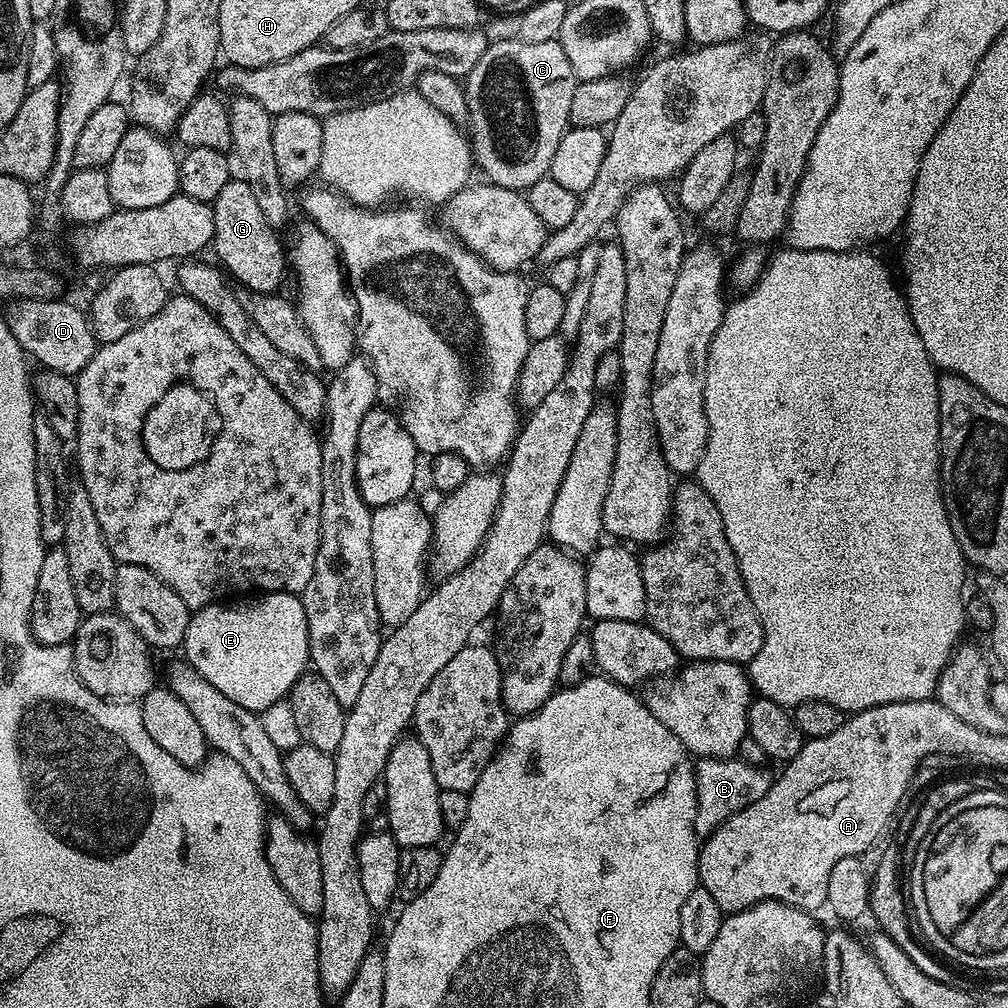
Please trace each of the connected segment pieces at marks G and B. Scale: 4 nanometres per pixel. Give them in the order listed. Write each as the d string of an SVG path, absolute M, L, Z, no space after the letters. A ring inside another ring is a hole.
M230 179L226 182L226 186L222 186L222 191L218 194L218 198L212 201L211 206L214 210L214 238L211 247L216 248L217 258L215 257L215 259L222 265L223 271L237 285L239 285L238 283L245 284L243 287L249 292L275 293L279 289L276 287L284 280L286 252L284 256L284 248L280 245L280 236L276 230L271 228L270 223L266 222L266 217L262 214L262 209L258 206L253 191L246 186L245 182Z
M700 758L695 761L696 769L696 817L694 818L694 830L697 837L706 838L718 826L722 826L734 814L738 814L746 806L758 802L766 790L770 790L773 777L764 773L763 767L748 764L739 758Z

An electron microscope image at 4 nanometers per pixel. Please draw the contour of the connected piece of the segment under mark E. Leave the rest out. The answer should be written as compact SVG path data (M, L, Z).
M266 592L255 598L240 598L235 602L217 602L192 612L186 626L186 638L182 645L183 659L210 686L222 690L226 698L234 698L238 706L263 714L270 706L281 703L309 667L308 627L304 601L294 592Z

